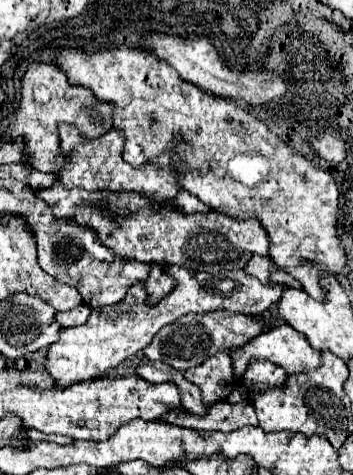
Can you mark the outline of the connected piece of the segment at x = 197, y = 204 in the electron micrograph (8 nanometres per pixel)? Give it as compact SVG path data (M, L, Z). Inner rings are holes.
M180 191L176 201L178 201L178 207L180 207L184 213L204 213L204 211L210 211L208 205L204 205L198 197L190 195L188 191Z

